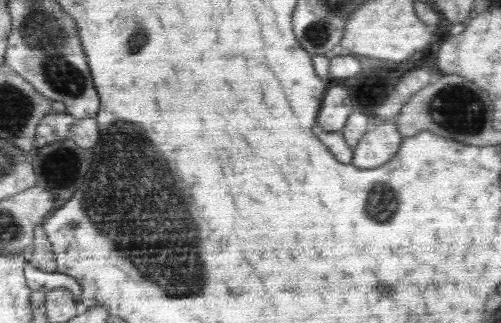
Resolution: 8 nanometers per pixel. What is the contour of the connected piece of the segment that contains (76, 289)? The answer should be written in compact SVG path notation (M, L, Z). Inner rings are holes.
M28 263L26 266L26 276L29 288L32 291L44 290L47 292L51 289L69 289L71 293L76 295L78 300L84 289L76 278L68 274L63 274L57 270L53 272L44 271L33 266L31 263Z

